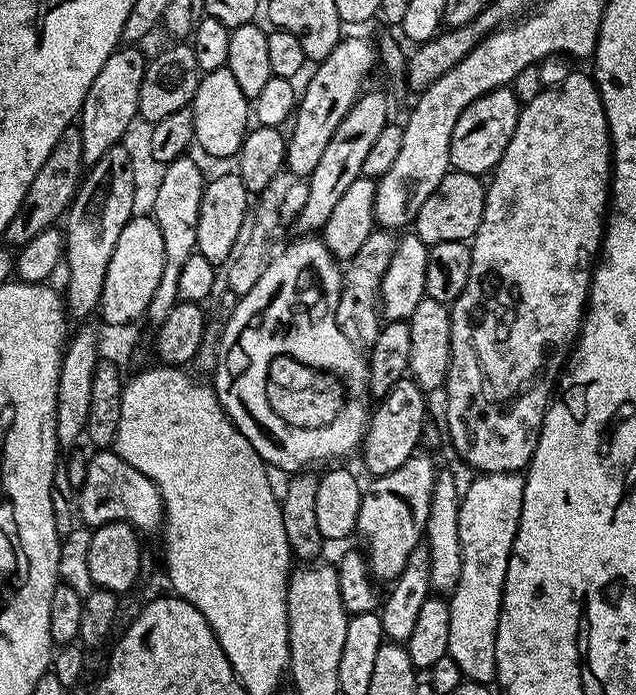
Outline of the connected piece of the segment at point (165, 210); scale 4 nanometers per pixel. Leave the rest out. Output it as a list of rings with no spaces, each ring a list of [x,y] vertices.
[[[185,154],[170,162],[164,169],[164,177],[156,188],[156,197],[152,200],[151,215],[154,217],[158,230],[162,230],[162,250],[166,250],[166,258],[162,266],[162,278],[158,287],[154,289],[154,298],[150,298],[150,306],[146,313],[146,320],[152,326],[166,322],[170,310],[180,300],[178,294],[178,277],[182,275],[182,266],[186,266],[186,258],[190,258],[196,251],[198,238],[198,214],[206,183],[206,175],[191,160],[191,155]]]

